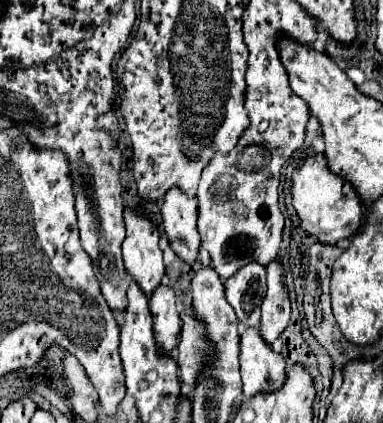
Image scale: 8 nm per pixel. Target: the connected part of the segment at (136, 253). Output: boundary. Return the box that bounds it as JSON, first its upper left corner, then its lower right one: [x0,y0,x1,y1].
[122,209,164,295]

